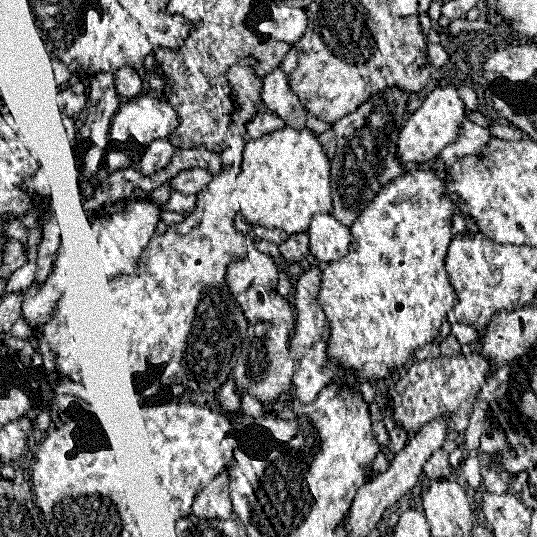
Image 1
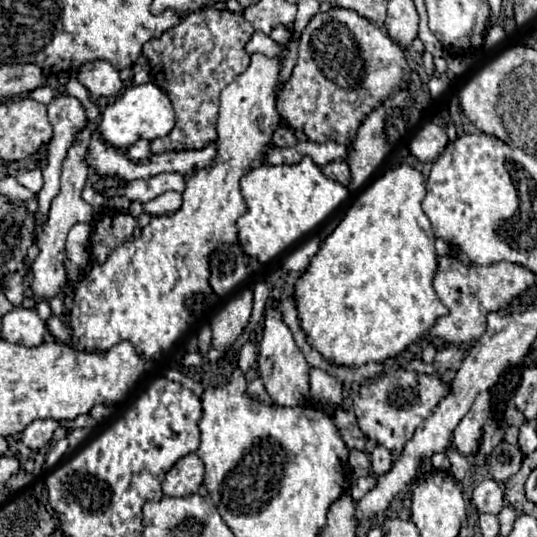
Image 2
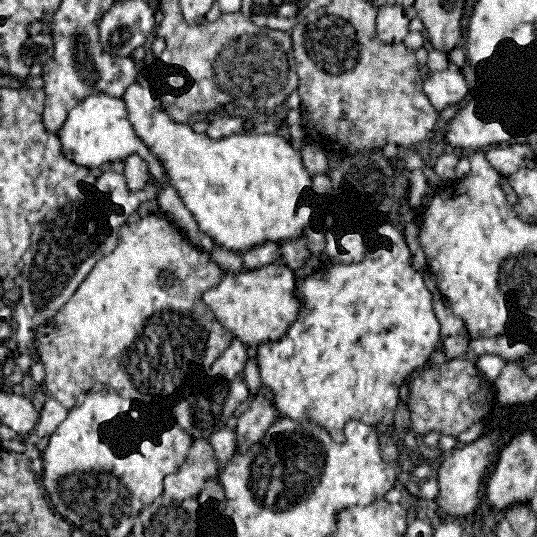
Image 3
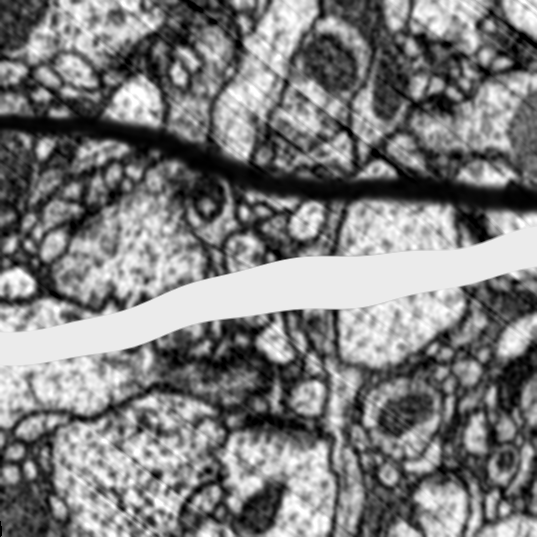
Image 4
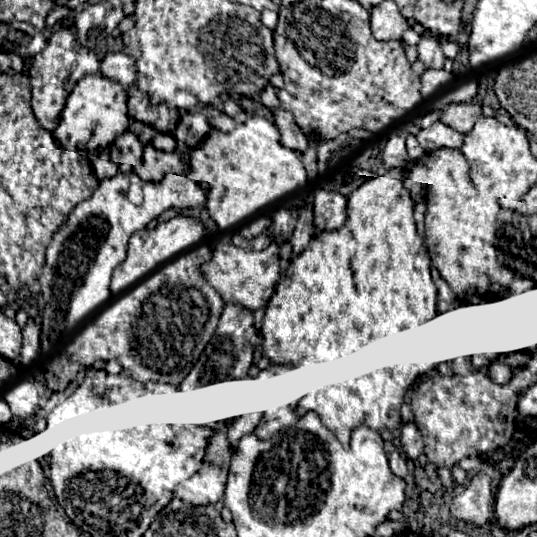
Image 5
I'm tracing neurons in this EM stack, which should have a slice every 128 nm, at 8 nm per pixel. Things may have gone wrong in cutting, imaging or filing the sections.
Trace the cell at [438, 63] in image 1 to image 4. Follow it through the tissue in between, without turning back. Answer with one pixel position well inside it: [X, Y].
[418, 84]

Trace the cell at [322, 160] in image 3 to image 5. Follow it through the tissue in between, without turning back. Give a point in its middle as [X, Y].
[294, 139]

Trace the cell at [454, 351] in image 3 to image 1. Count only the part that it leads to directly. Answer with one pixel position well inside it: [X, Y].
[450, 346]

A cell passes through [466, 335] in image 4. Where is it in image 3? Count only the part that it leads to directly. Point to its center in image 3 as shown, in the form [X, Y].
[499, 274]

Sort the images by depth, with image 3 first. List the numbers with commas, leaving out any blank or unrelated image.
3, 5, 1, 2, 4

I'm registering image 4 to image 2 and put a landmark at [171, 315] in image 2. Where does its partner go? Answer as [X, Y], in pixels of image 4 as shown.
[156, 263]

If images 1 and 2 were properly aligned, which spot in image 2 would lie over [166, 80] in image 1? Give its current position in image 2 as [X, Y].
[157, 76]

